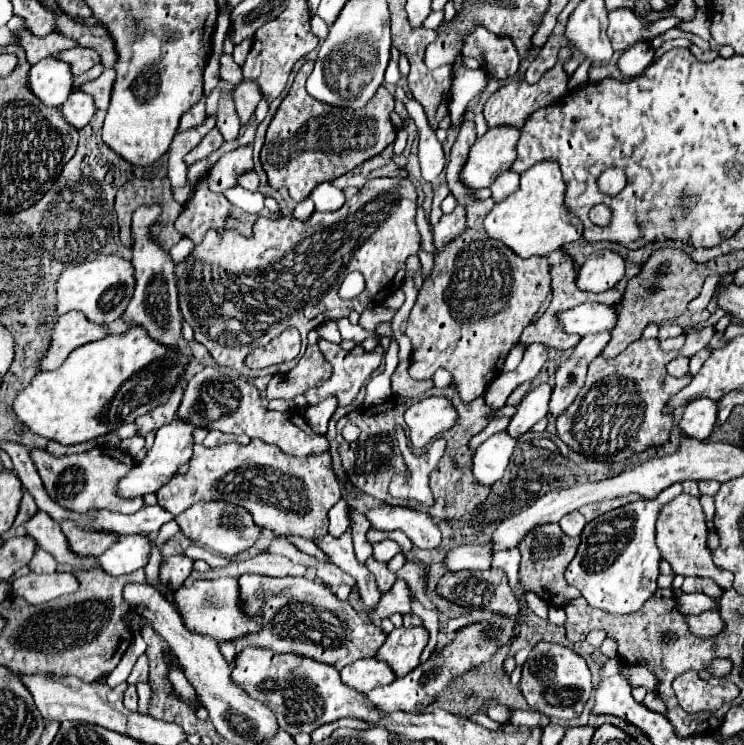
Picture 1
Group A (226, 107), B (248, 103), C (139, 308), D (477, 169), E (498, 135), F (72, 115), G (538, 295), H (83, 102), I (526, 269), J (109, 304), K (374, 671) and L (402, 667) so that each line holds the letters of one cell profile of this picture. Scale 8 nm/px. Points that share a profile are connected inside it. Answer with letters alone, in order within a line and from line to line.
A
B
C
D E
F H
G I
J
K
L

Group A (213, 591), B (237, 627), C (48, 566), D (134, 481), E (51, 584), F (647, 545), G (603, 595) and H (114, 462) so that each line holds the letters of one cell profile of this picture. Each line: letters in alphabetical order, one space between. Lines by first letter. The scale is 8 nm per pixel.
A B
C
D
E
F G
H

